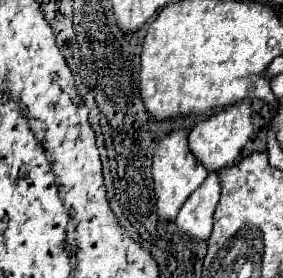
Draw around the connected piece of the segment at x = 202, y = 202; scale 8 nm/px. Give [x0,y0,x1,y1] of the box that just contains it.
[176,171,220,241]

